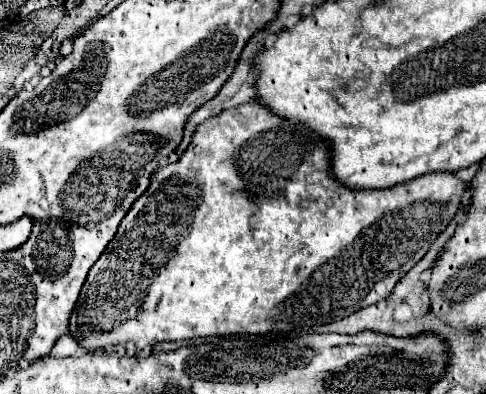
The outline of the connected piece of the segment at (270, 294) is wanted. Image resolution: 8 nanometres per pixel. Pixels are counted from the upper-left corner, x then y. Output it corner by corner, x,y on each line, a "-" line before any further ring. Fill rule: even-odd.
252,98
246,104
228,108
218,116
202,122
196,128
194,140
188,146
188,150
182,154
182,158
176,164
158,168
158,172
152,176
148,192
144,192
134,202
132,210
124,216
116,238
108,244
104,254
90,268
90,274
82,286
80,298
70,316
72,336
88,352
102,350
114,344
126,344
126,342
134,342
142,350
146,344
154,346
156,342
164,342
164,340
188,340
188,338
208,338
208,336
226,336
226,334
266,334
270,330
282,330
282,328
294,328
294,326
312,328
312,326
326,324
328,320
340,320
364,306
372,306
384,300
394,290
398,280
414,264
422,260
430,244
446,230
446,226
450,224
450,220
460,208
460,198
462,198
462,192
468,188
468,184
456,178
456,174
452,172
432,172
386,190
352,190
342,186
330,172
330,156
332,156
330,152
332,148
326,138
322,138
320,134
316,134
314,130
298,122
280,118
268,106
264,106
258,98

